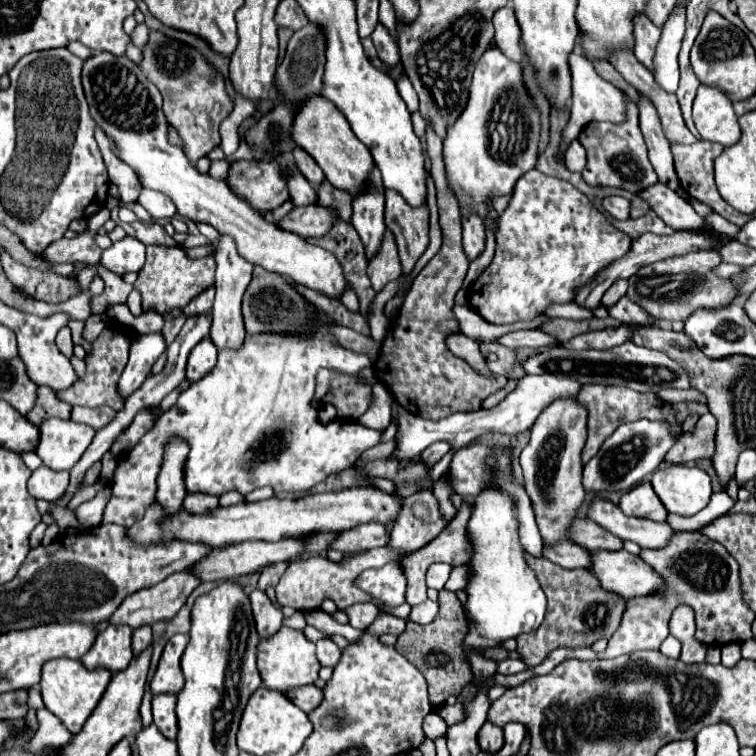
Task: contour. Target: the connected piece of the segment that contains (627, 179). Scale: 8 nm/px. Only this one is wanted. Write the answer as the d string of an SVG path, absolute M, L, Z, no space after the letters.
M622 91L626 101L626 119L624 123L588 123L580 133L580 143L588 153L588 163L582 171L582 177L590 185L610 185L620 187L630 193L638 193L658 181L652 163L648 161L646 143L638 125L638 107L636 103Z

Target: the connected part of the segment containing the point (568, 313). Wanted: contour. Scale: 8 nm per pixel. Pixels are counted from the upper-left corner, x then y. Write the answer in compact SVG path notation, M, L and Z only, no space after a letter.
M562 303L562 305L550 305L550 307L546 307L542 315L548 315L548 317L566 317L566 319L590 319L592 311L582 309L576 303Z

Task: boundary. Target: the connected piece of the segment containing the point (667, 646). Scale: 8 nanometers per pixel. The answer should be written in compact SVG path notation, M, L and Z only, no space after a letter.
M669 635L664 641L662 651L666 653L666 656L678 659L681 652L681 643L675 637Z

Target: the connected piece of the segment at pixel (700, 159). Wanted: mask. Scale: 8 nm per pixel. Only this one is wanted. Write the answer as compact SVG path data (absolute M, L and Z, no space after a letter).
M696 141L696 143L692 143L692 145L672 145L676 175L678 175L678 179L680 179L682 189L684 189L690 197L694 197L694 199L698 199L698 201L702 201L702 203L706 203L706 205L710 205L718 215L722 215L722 217L728 219L730 223L742 227L742 225L746 225L752 217L740 213L740 211L734 209L734 207L730 207L730 205L722 199L722 195L718 193L718 187L716 187L716 183L714 183L712 161L722 153L722 149L724 149L722 145L710 143L710 141Z

